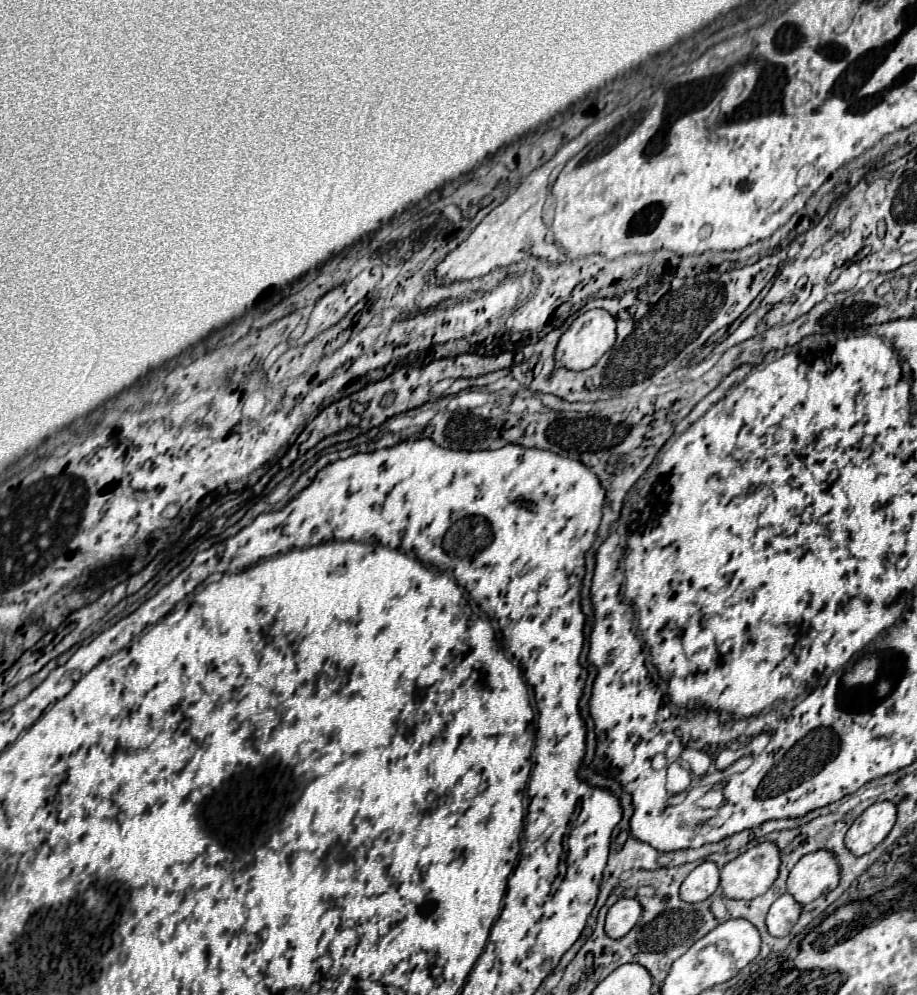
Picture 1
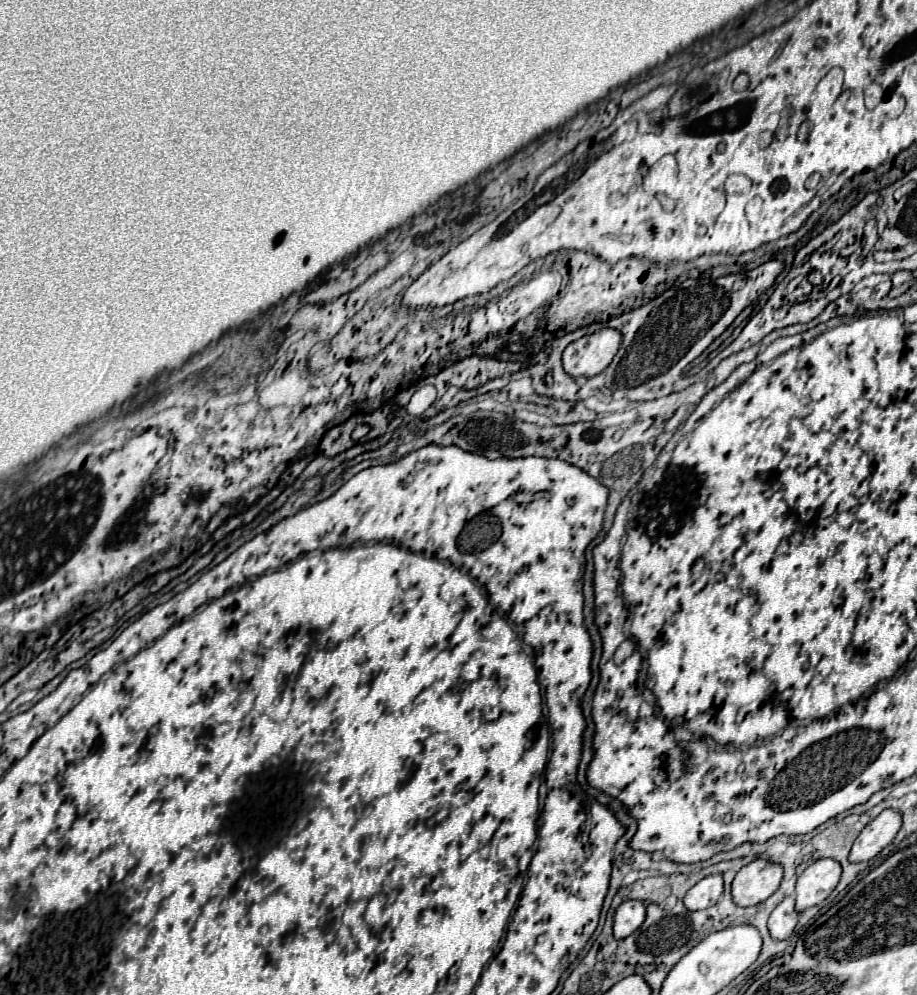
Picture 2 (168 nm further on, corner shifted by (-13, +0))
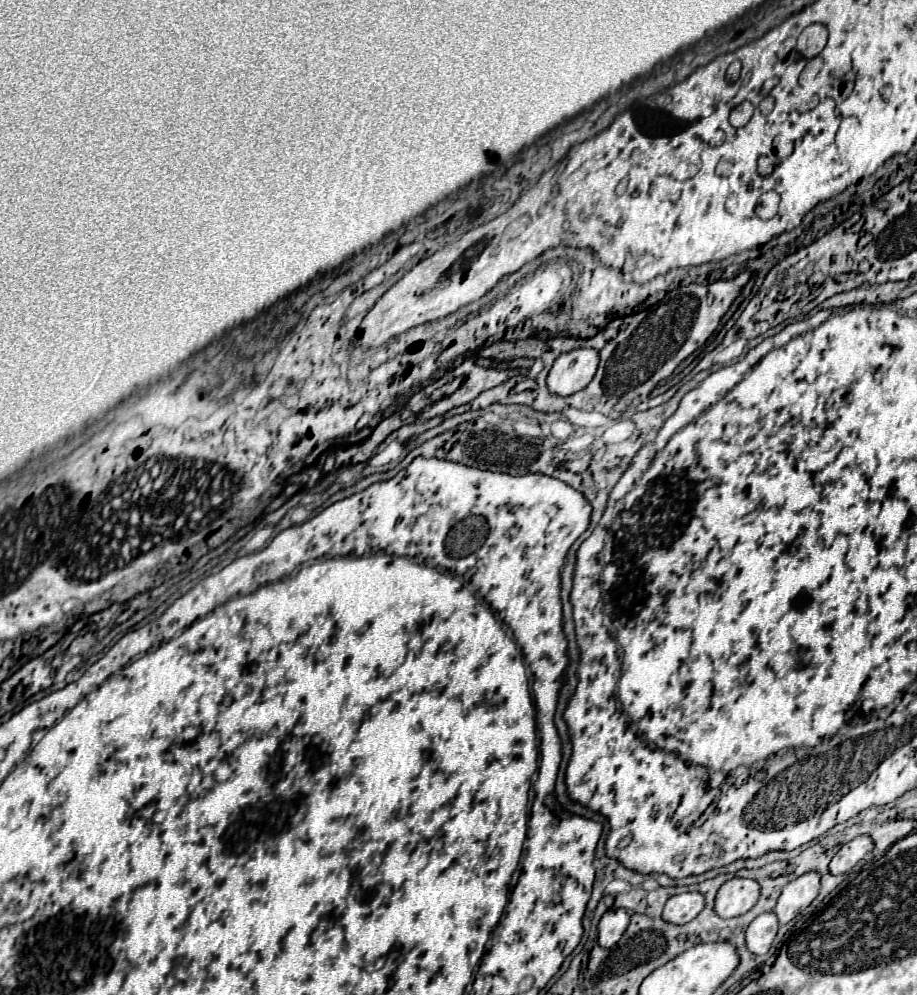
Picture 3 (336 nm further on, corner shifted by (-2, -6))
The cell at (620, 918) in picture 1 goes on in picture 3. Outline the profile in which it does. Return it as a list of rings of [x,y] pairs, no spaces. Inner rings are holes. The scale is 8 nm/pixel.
[[[612,908],[608,910],[600,924],[598,924],[598,944],[602,948],[612,948],[624,934],[624,930],[628,928],[630,916],[624,908]]]

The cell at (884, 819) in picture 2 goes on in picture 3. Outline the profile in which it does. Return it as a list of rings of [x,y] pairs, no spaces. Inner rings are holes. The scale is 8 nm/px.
[[[858,836],[850,842],[846,842],[838,852],[836,856],[832,858],[830,862],[830,872],[832,874],[844,874],[848,872],[850,868],[854,868],[868,852],[874,850],[874,840],[870,836]]]

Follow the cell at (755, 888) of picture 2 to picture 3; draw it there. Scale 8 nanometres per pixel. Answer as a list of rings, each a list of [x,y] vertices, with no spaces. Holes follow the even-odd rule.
[[[732,878],[724,882],[716,894],[714,910],[720,918],[736,918],[746,914],[760,898],[760,884],[752,878]]]

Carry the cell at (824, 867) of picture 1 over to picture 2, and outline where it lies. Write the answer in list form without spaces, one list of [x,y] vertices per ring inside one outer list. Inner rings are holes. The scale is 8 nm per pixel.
[[[827,858],[813,862],[797,880],[795,910],[803,912],[823,902],[835,890],[839,878],[841,878],[839,862],[827,860]]]

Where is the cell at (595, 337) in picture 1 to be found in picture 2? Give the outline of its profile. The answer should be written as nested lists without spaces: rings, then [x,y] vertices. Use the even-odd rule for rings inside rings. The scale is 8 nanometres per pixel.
[[[603,328],[591,336],[571,342],[563,352],[563,368],[571,378],[593,378],[611,364],[619,350],[621,336],[613,328]]]

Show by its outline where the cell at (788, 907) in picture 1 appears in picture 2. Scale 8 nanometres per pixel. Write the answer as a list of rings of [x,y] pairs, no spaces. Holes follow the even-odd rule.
[[[789,896],[785,898],[769,916],[767,928],[773,940],[785,940],[791,936],[795,924],[799,920],[799,914],[795,912],[795,900]]]

